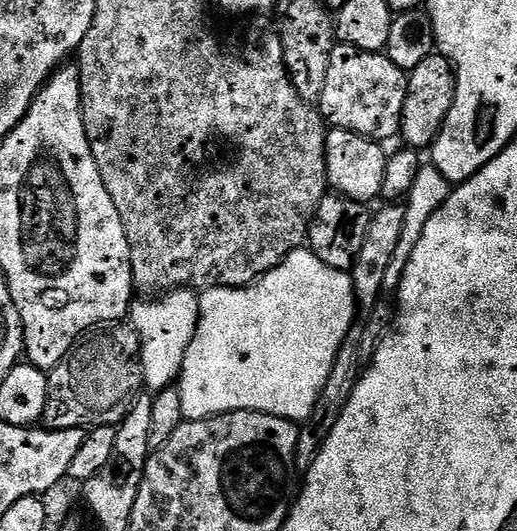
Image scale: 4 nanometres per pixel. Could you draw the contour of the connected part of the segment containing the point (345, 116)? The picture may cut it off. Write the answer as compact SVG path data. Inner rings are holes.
M337 43L331 51L331 67L327 67L327 84L323 87L319 112L332 128L346 129L371 141L385 143L388 137L396 138L401 132L408 86L406 70L395 67L384 52L365 53Z

